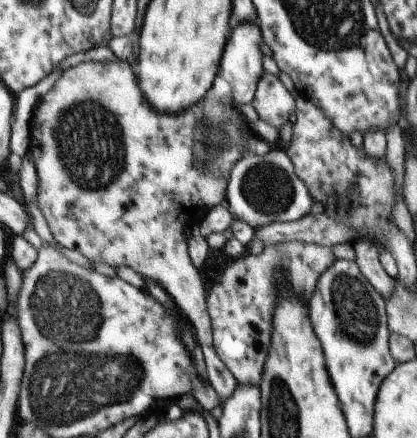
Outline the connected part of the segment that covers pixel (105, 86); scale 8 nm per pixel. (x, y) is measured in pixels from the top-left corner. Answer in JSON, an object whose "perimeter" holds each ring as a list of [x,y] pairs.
{"perimeter":[[[117,59],[113,62],[108,61],[104,63],[97,61],[80,63],[76,65],[76,67],[70,67],[62,71],[56,82],[52,83],[52,87],[37,101],[36,110],[33,112],[30,125],[28,157],[32,159],[34,171],[36,171],[37,207],[46,221],[52,238],[60,246],[72,251],[77,251],[84,259],[88,260],[88,262],[99,261],[112,268],[130,267],[138,276],[150,279],[150,281],[161,286],[172,300],[174,308],[179,312],[179,315],[184,317],[185,321],[190,325],[194,336],[196,336],[195,342],[199,345],[202,350],[202,356],[204,357],[208,384],[214,389],[214,393],[216,393],[216,397],[218,397],[219,406],[221,406],[228,397],[232,397],[232,391],[236,389],[237,383],[230,374],[230,371],[226,369],[224,363],[220,362],[220,359],[218,359],[214,352],[211,339],[211,324],[205,307],[204,290],[199,279],[199,273],[192,267],[189,261],[186,239],[184,239],[184,229],[197,225],[204,214],[213,207],[223,205],[227,187],[227,180],[224,179],[224,177],[212,177],[211,173],[207,173],[208,167],[206,167],[206,165],[198,164],[199,166],[197,166],[192,162],[191,148],[194,143],[193,128],[196,122],[202,119],[202,111],[204,111],[204,109],[202,109],[202,103],[199,102],[188,107],[188,109],[184,109],[184,113],[180,111],[178,115],[156,113],[156,111],[152,111],[152,107],[148,107],[144,95],[140,95],[140,89],[138,89],[136,85],[136,79],[134,79],[134,75],[132,75],[128,62]]]}

